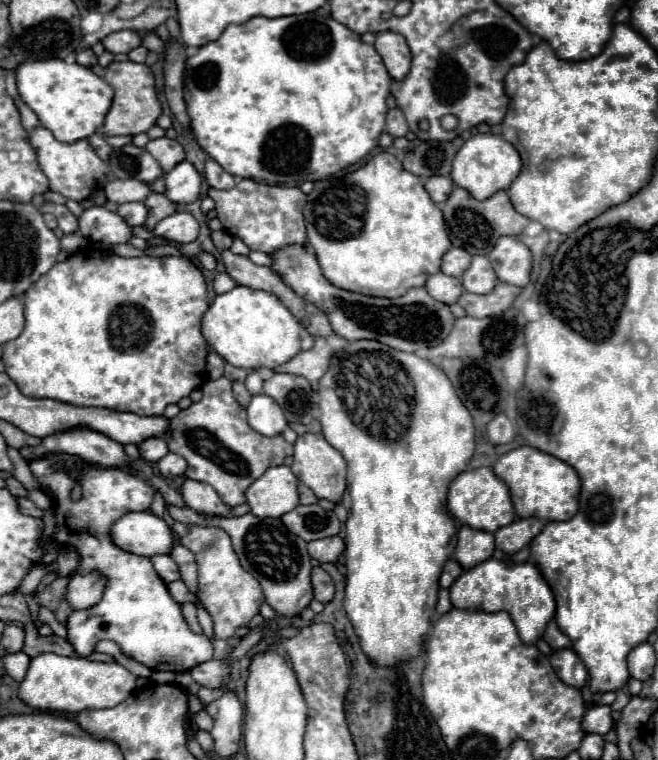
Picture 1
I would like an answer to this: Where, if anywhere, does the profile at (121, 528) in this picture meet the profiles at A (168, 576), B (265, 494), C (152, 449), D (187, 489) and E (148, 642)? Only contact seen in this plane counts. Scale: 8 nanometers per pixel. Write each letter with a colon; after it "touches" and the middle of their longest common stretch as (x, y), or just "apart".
A: touches (158, 553)
B: apart
C: apart
D: apart
E: touches (120, 547)

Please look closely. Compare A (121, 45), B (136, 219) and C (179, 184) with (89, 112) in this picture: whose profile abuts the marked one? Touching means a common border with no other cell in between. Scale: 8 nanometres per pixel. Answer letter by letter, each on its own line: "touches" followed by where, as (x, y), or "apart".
A: apart
B: apart
C: apart

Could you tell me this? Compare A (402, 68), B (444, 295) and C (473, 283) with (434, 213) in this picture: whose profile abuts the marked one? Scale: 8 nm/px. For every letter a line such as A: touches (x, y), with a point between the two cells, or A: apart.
A: apart
B: touches (428, 277)
C: apart

